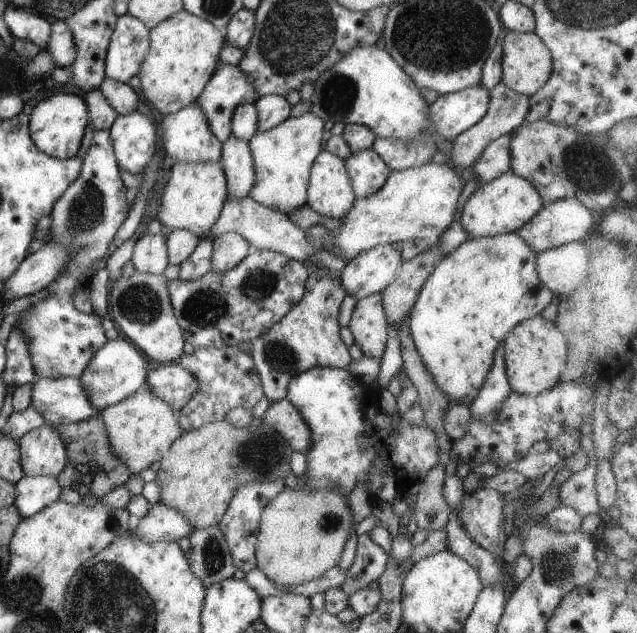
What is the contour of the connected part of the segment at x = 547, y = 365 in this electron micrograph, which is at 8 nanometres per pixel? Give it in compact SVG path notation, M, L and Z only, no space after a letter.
M541 314L517 324L507 335L504 343L506 374L511 390L520 395L536 396L554 388L567 370L567 338L556 324Z

